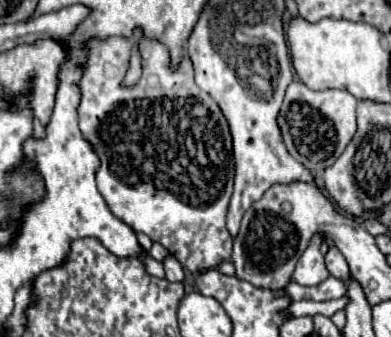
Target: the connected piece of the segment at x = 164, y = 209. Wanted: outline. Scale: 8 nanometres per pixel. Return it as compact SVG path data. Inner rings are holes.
M135 30L133 38L91 40L85 74L79 82L83 92L79 104L79 128L101 158L97 188L113 216L129 224L135 232L143 232L153 242L163 244L189 272L201 274L217 268L221 262L233 262L233 240L225 230L235 174L231 134L219 106L195 84L189 58L183 58L179 70L171 70L167 64L169 54L165 46L145 40L139 30ZM135 42L141 48L145 70L141 82L133 90L125 90L121 88L121 80L129 68L129 52Z

